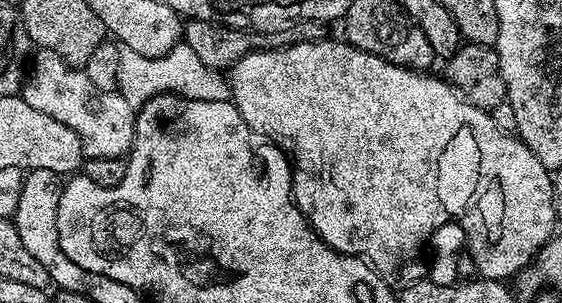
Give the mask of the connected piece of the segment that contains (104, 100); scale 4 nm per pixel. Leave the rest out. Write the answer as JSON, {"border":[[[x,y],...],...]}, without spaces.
{"border":[[[40,50],[31,59],[22,96],[30,108],[38,108],[38,112],[46,112],[46,116],[54,116],[54,120],[62,120],[66,128],[72,128],[88,158],[124,158],[132,148],[136,110],[116,90],[102,92],[94,88],[83,69],[66,65],[54,52]]]}

